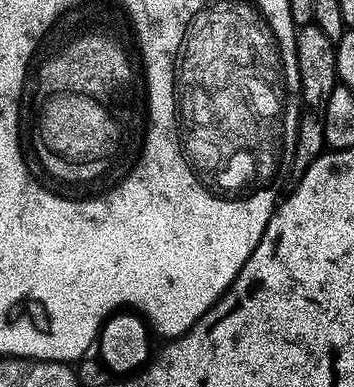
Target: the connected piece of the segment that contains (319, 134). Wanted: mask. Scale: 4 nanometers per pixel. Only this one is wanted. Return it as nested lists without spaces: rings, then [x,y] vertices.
[[[309,23],[296,29],[297,37],[297,65],[301,71],[301,98],[304,111],[301,113],[301,122],[297,130],[297,149],[293,151],[294,177],[300,178],[302,174],[315,162],[315,158],[326,151],[325,142],[325,115],[329,106],[329,99],[334,88],[338,87],[337,74],[337,45],[334,40],[316,23]]]

